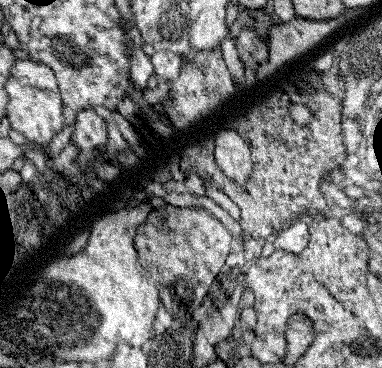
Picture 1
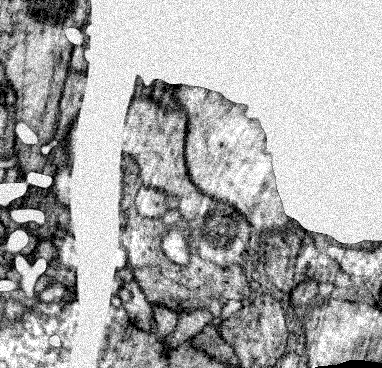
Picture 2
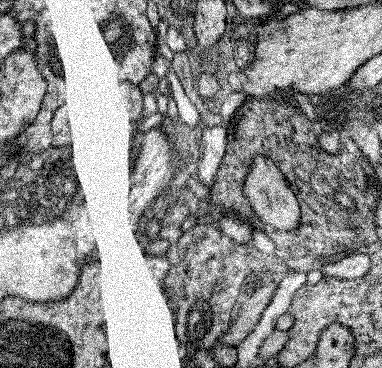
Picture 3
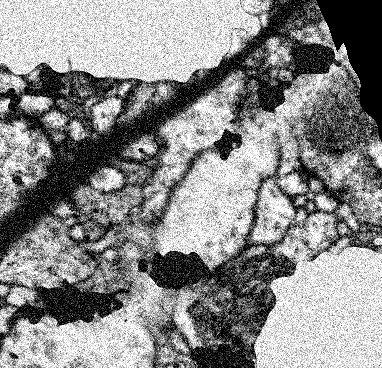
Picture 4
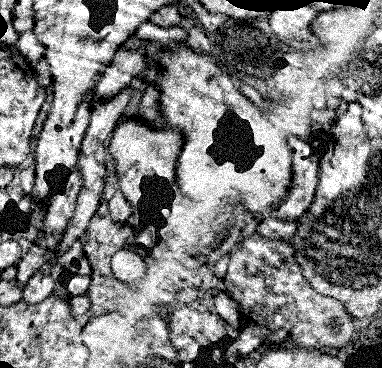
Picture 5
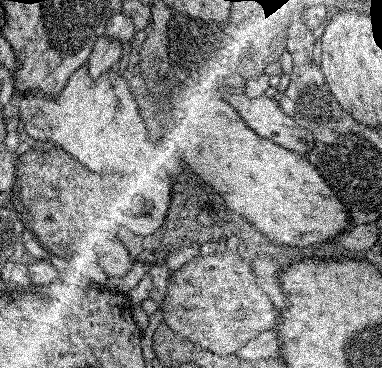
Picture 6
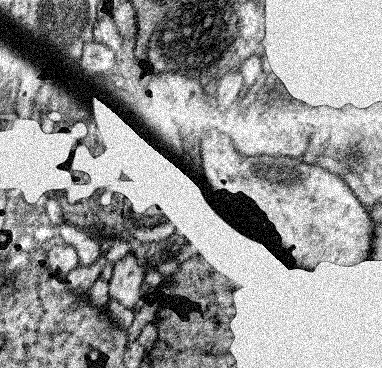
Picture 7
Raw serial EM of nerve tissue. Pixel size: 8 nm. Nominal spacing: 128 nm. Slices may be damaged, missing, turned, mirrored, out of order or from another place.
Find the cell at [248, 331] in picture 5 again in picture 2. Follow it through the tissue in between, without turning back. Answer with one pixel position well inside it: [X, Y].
[303, 294]

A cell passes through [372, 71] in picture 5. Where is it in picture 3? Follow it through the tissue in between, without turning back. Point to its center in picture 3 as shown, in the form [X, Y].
[14, 99]

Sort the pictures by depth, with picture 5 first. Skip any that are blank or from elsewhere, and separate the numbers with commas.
5, 2, 4, 6, 7, 3, 1

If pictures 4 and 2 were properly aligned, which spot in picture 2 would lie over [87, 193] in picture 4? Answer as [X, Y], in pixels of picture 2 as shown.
[193, 266]

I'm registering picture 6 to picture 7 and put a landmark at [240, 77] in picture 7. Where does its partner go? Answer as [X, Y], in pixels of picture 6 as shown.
[262, 72]

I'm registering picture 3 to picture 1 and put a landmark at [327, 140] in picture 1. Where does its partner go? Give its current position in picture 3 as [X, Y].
[359, 163]

